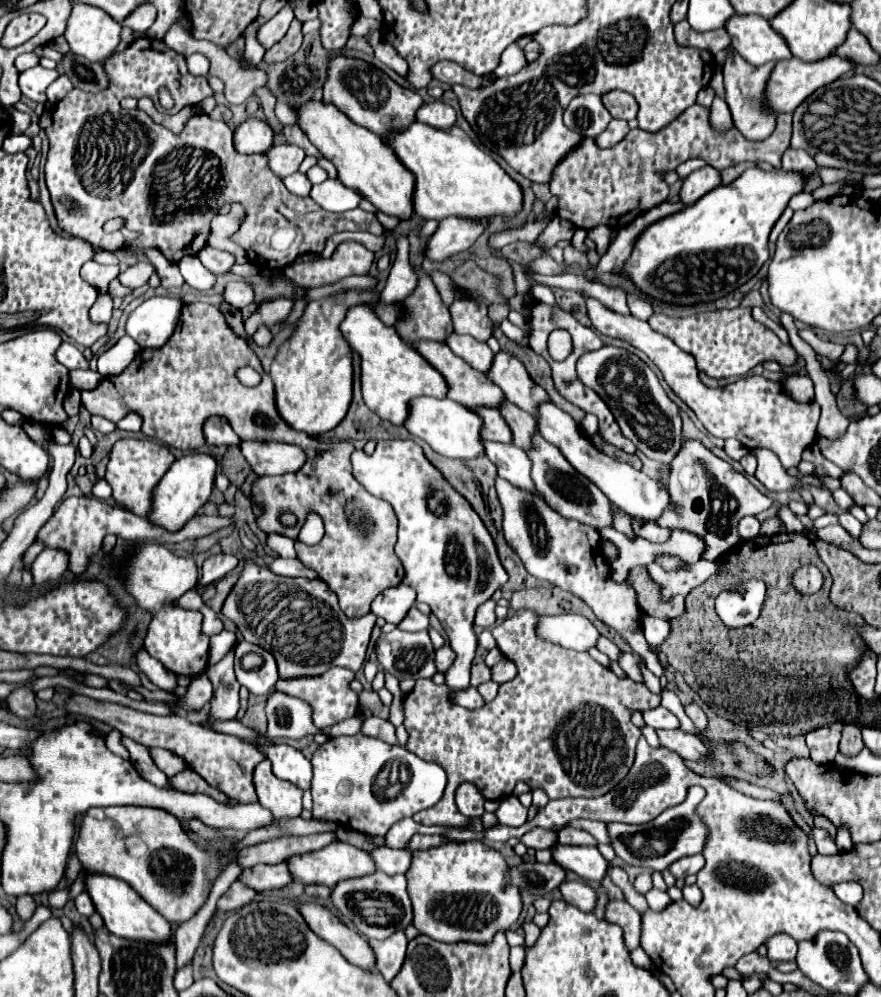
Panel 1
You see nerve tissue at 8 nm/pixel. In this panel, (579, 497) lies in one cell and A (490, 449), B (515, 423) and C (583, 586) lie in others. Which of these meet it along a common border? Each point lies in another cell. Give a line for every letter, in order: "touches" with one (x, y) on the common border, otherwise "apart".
A: touches (530, 470)
B: touches (530, 441)
C: touches (564, 516)

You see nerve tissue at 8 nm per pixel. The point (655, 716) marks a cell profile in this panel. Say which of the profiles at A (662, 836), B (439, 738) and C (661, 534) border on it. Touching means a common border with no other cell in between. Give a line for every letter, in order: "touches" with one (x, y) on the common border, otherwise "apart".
A: apart
B: touches (651, 708)
C: apart

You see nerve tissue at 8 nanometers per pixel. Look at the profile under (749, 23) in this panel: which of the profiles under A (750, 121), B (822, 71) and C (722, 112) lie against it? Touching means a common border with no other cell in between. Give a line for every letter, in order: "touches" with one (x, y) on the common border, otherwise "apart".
A: touches (750, 62)
B: touches (784, 59)
C: apart

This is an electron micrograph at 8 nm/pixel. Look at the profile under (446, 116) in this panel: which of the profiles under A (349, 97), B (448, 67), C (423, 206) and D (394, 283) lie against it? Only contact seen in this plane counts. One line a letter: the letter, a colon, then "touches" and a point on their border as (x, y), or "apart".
A: touches (417, 110)
B: apart
C: touches (434, 126)
D: apart

